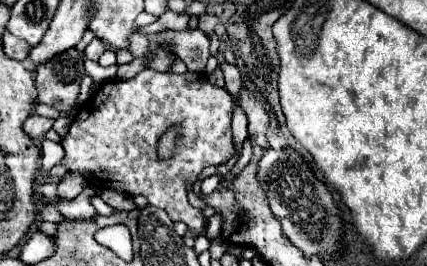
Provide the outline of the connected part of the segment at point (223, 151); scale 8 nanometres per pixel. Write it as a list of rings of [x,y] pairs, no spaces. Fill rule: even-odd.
[[[145,69],[137,73],[133,79],[127,81],[105,81],[97,85],[95,93],[91,99],[79,107],[69,133],[63,137],[61,145],[65,149],[65,157],[61,159],[61,165],[67,167],[71,173],[83,175],[89,183],[93,181],[103,181],[107,189],[117,191],[117,193],[127,193],[127,195],[143,195],[149,205],[155,205],[163,211],[173,221],[183,221],[189,231],[197,235],[207,235],[207,217],[203,215],[203,209],[197,209],[189,203],[187,193],[189,185],[193,185],[199,177],[199,173],[205,167],[211,165],[225,165],[227,159],[233,157],[235,147],[233,147],[233,135],[231,135],[231,111],[233,111],[233,99],[225,89],[219,89],[211,85],[203,73],[159,73],[153,69]],[[171,127],[177,129],[177,139],[175,139],[175,153],[161,161],[157,155],[157,145],[159,139],[165,131]]]

